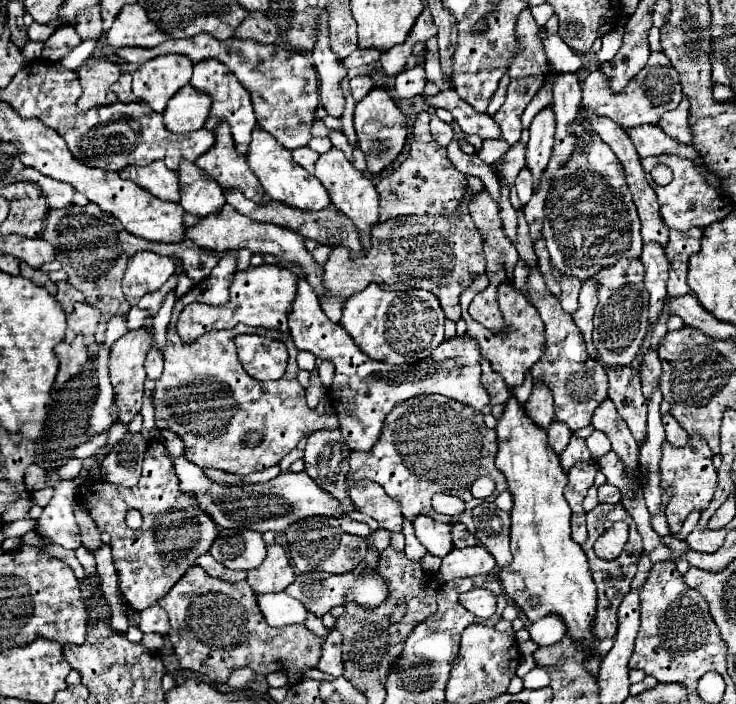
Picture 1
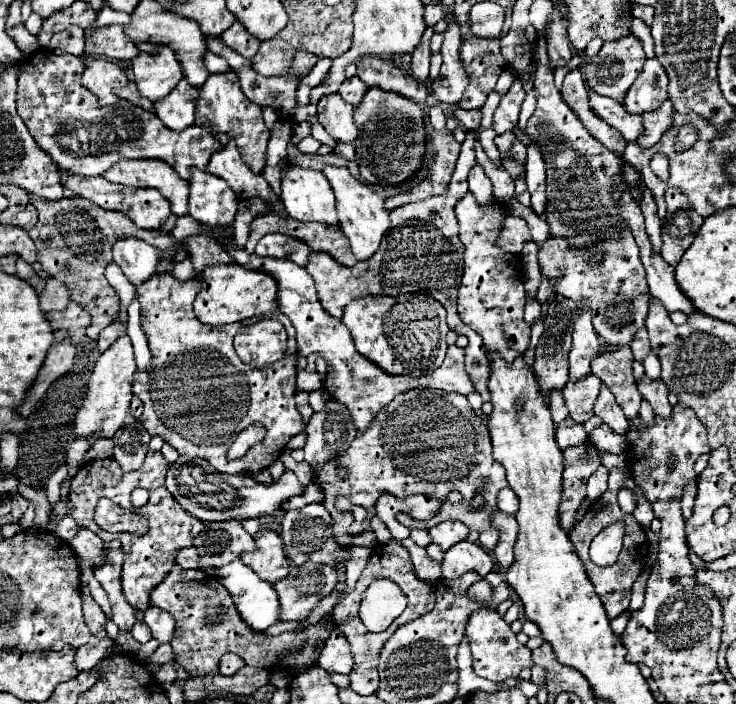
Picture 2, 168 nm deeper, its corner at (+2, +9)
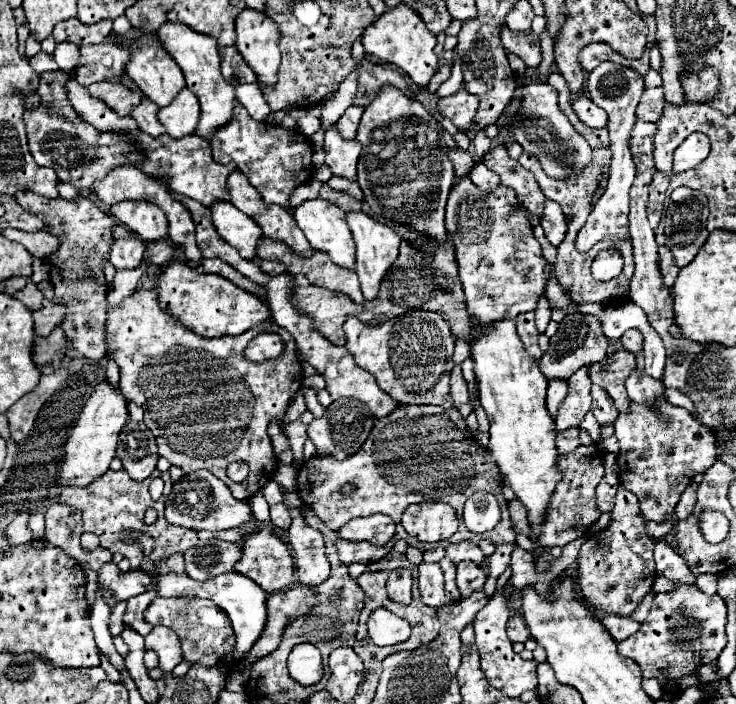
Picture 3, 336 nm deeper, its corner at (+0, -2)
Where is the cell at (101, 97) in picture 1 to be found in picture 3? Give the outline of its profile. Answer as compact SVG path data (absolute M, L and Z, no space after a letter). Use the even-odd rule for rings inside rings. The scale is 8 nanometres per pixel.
M97 82L87 86L91 96L105 100L119 116L129 116L129 112L141 102L141 94L125 88L119 82Z

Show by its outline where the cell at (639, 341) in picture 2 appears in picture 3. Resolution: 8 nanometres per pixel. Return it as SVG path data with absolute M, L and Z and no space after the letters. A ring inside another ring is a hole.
M631 328L621 336L621 344L623 344L625 350L629 350L633 354L639 354L641 348L643 348L643 336L637 328Z

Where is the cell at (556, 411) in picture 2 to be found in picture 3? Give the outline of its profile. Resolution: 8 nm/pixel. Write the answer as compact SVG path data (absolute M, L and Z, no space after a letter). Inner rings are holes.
M553 378L549 380L549 388L547 388L547 410L551 416L557 414L563 398L567 396L567 380L559 380Z

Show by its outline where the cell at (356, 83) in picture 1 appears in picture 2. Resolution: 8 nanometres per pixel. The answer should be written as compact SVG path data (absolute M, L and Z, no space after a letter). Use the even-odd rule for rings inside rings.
M357 75L345 79L345 81L339 85L341 97L343 97L347 103L351 103L351 105L357 105L357 103L363 99L365 91L367 91L367 85L365 85Z

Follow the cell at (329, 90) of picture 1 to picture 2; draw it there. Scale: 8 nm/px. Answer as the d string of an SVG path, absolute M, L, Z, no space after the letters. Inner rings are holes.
M329 93L319 99L319 121L329 135L337 141L349 143L357 137L357 125L353 121L353 105L345 103L339 93Z

